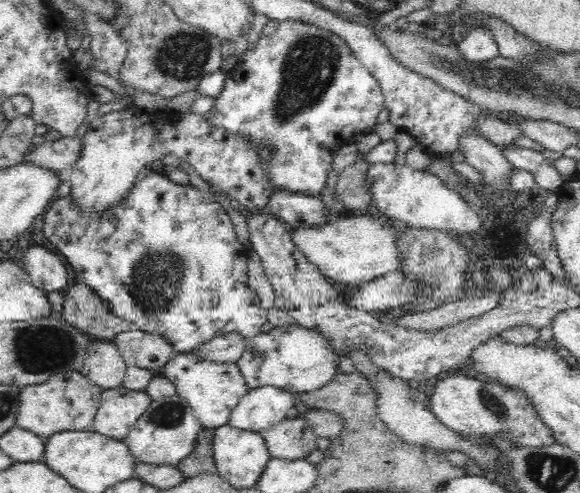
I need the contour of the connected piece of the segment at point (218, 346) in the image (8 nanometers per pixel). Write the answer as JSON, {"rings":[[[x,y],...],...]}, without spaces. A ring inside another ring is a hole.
{"rings":[[[240,332],[223,333],[199,346],[196,352],[205,356],[205,359],[238,363],[245,353],[248,339]]]}

